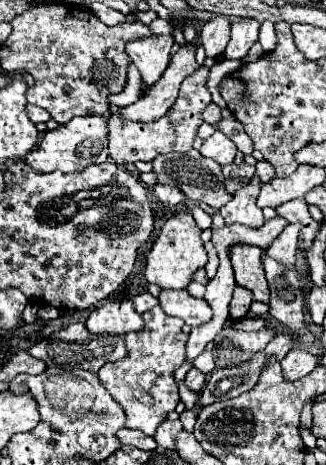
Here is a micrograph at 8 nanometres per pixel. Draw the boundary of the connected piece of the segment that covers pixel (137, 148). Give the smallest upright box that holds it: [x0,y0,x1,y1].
[108,66,210,166]

